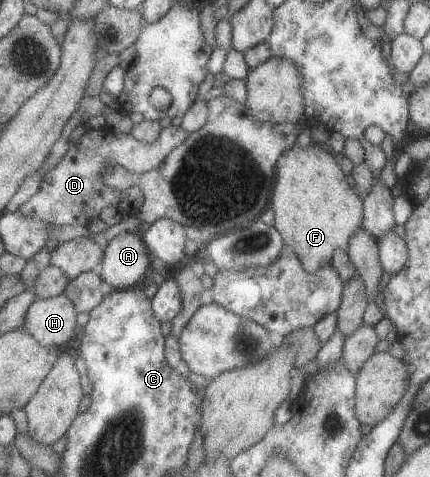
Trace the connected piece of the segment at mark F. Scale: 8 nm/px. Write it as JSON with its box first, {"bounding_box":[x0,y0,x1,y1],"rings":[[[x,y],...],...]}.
{"bounding_box":[272,143,364,273],"rings":[[[310,143],[306,148],[294,144],[294,148],[286,151],[282,164],[278,164],[278,188],[274,187],[274,204],[272,210],[276,214],[274,226],[284,237],[286,247],[293,249],[300,257],[305,271],[309,273],[318,272],[326,264],[332,264],[332,256],[337,250],[347,252],[350,239],[360,228],[364,220],[364,202],[356,189],[350,187],[346,174],[323,145]]]}

